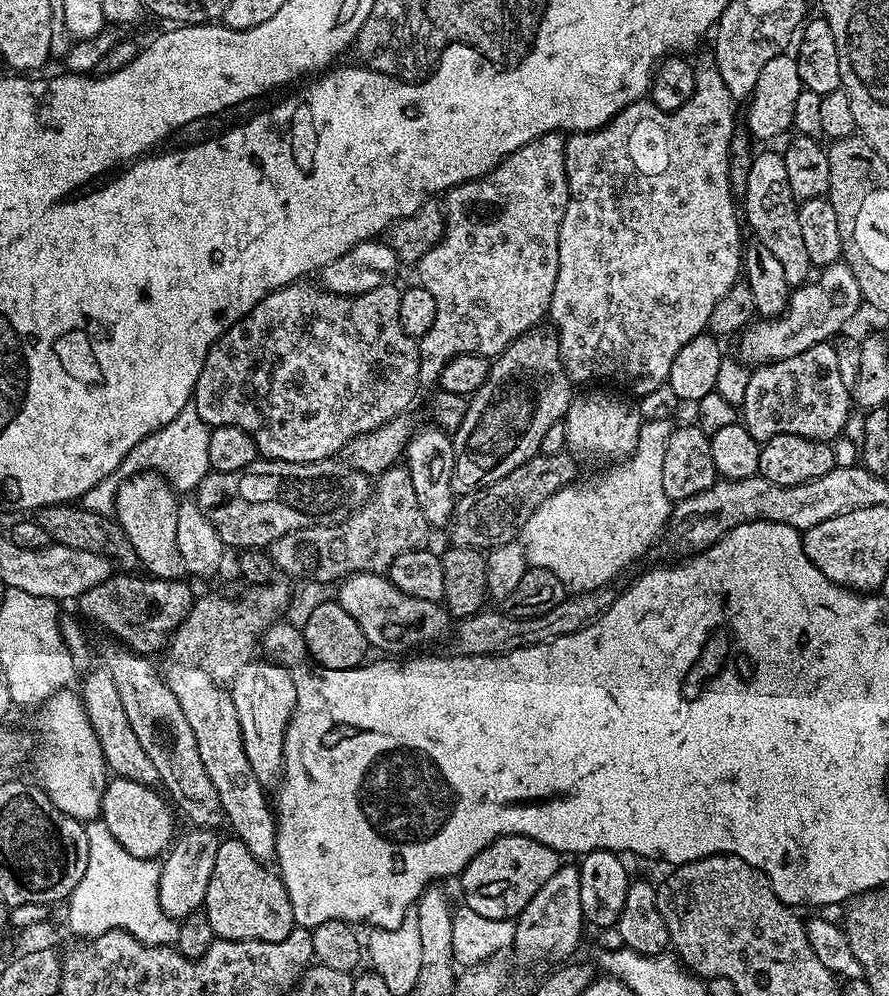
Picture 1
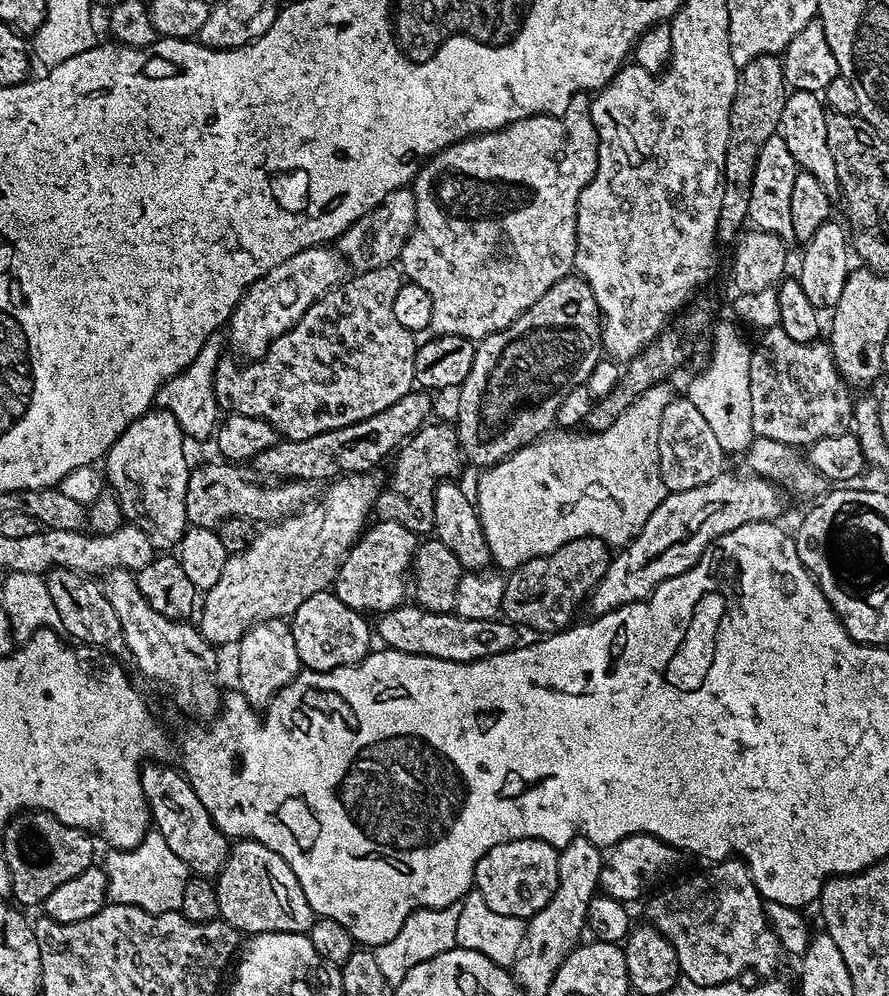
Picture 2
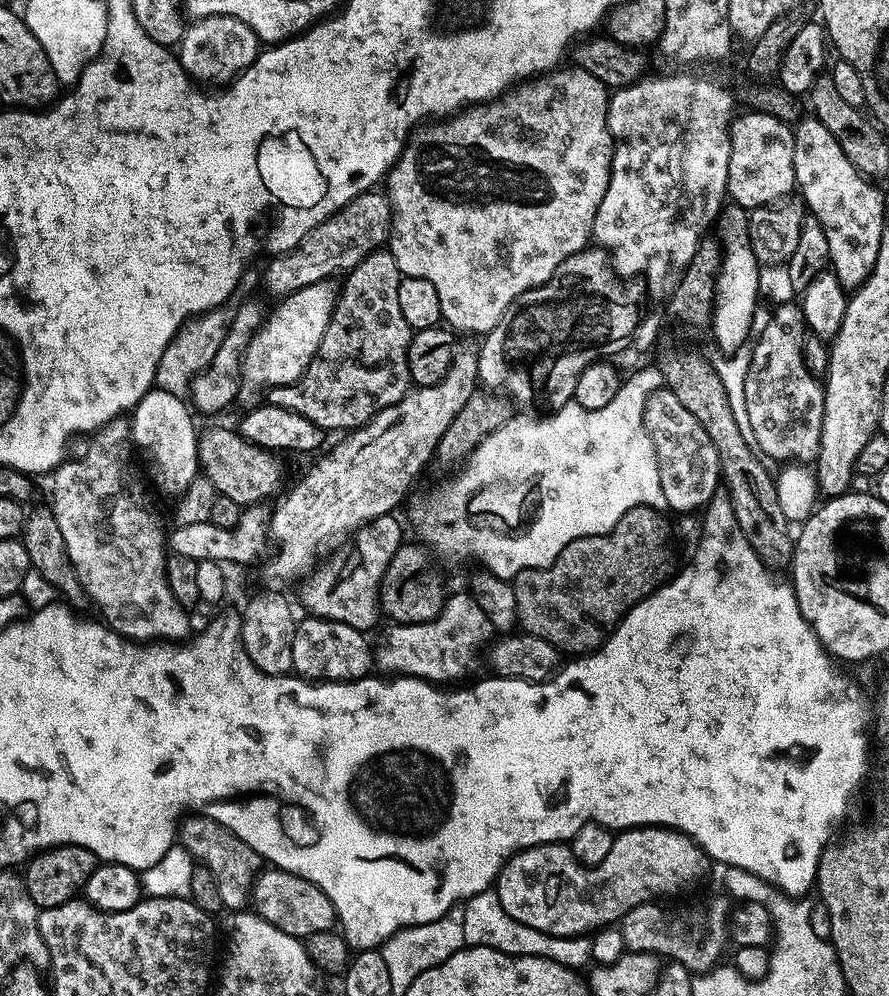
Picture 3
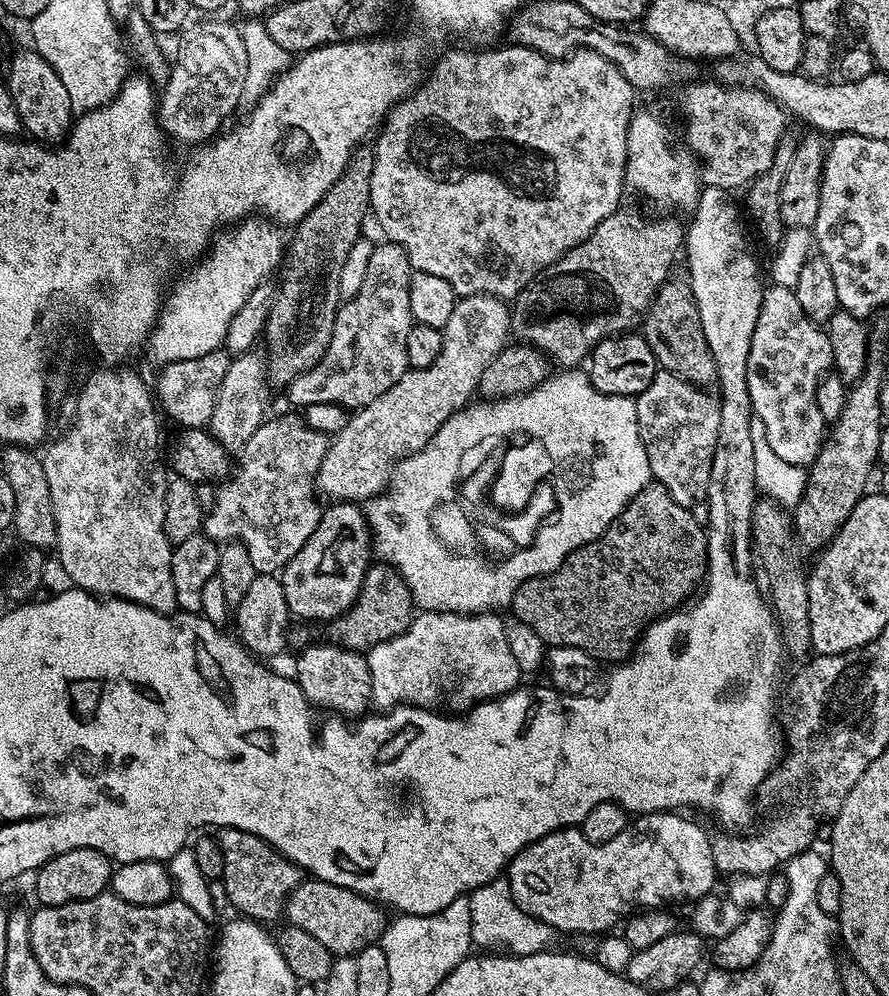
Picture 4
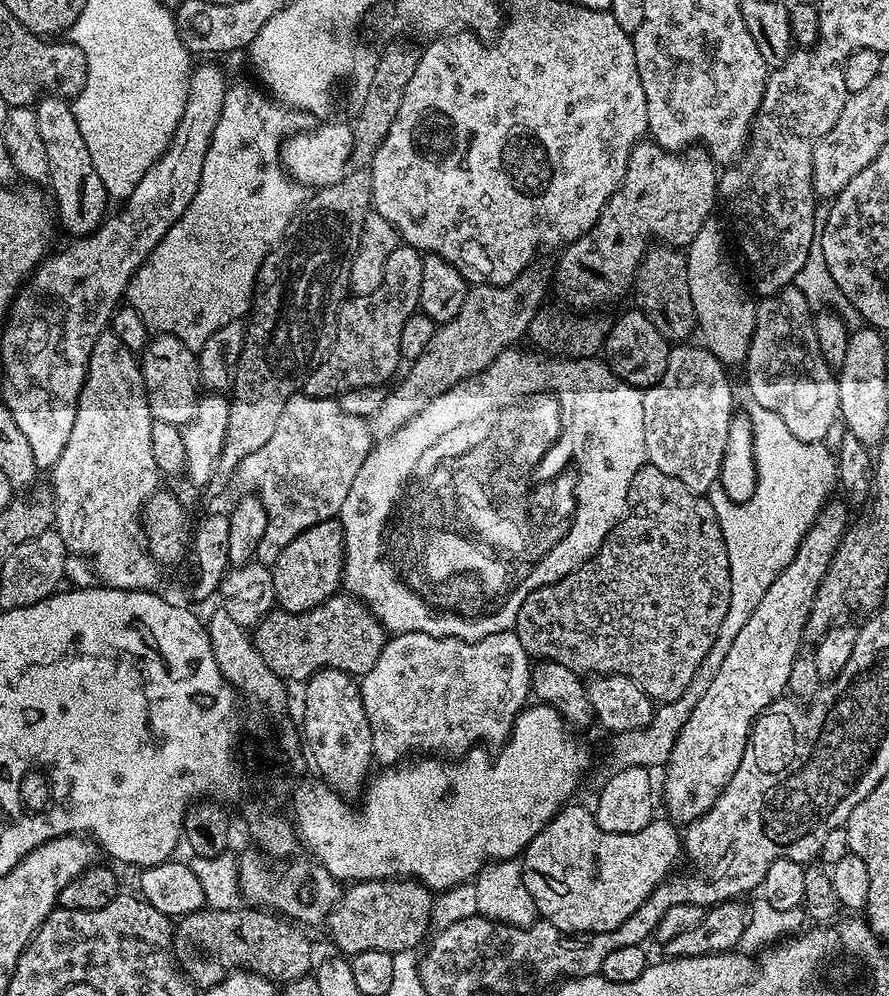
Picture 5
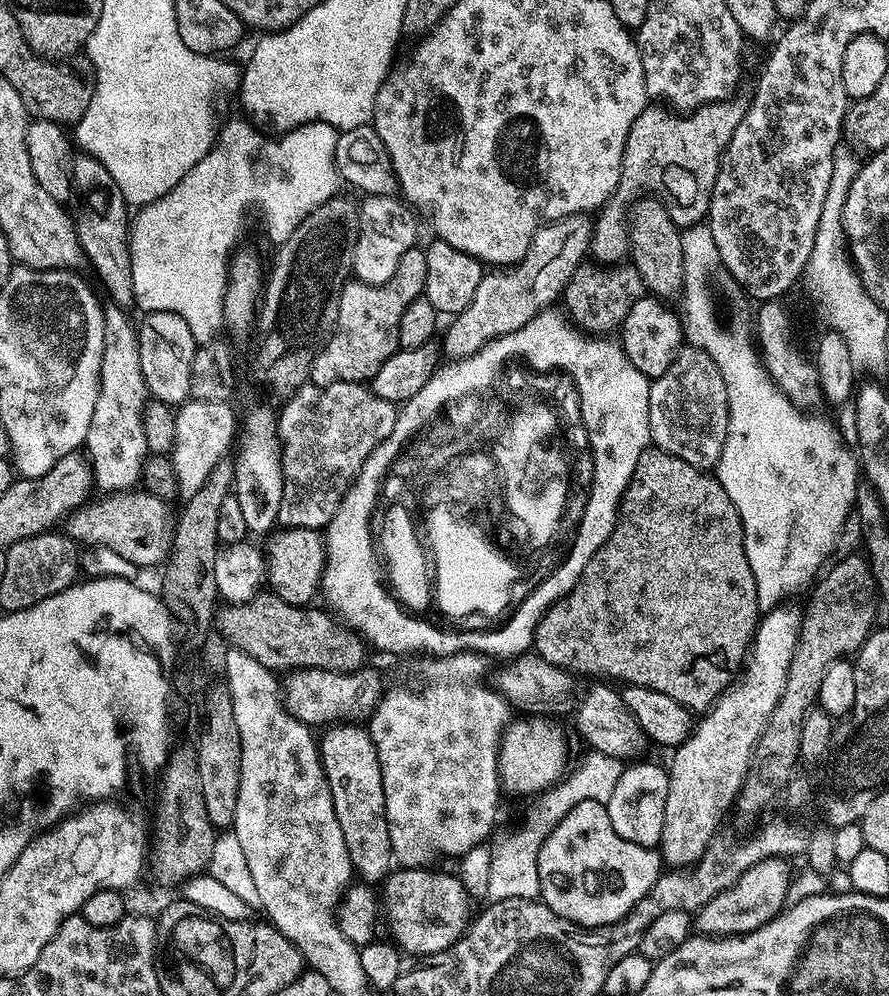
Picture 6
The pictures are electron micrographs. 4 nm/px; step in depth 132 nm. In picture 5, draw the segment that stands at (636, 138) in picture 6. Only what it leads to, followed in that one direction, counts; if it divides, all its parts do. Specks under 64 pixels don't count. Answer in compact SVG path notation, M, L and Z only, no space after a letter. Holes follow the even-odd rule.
M641 139L640 143L632 147L632 153L628 156L628 165L626 166L626 174L622 178L622 182L618 186L618 190L606 202L606 206L602 210L602 214L596 219L596 224L584 236L573 240L571 244L563 249L564 254L560 261L556 264L556 292L565 300L567 307L572 310L596 310L599 304L608 304L611 300L616 300L624 291L631 289L634 284L634 277L637 268L640 267L644 253L648 251L653 241L663 242L668 246L687 246L691 244L692 239L698 234L698 230L702 230L704 224L709 223L712 207L718 204L718 165L703 147L693 146L683 152L667 152L662 146L656 144L651 139Z

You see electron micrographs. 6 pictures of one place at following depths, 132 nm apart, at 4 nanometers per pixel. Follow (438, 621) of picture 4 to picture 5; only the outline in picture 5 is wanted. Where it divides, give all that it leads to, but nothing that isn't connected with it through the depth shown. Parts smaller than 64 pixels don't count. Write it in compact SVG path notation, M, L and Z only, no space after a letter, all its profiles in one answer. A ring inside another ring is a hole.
M515 631L499 632L490 634L481 640L459 640L449 636L430 636L421 632L401 632L393 635L387 641L378 654L378 662L374 662L374 670L367 672L359 681L360 693L362 694L362 706L366 708L366 718L370 724L370 734L372 735L372 755L375 763L380 766L392 766L403 756L408 756L411 752L436 752L432 754L444 754L440 752L449 752L455 758L463 757L471 753L472 748L479 740L485 740L488 744L499 745L507 740L508 735L512 733L512 723L516 721L517 716L524 711L530 700L530 689L532 687L532 664L528 652L522 646L522 642L516 636Z

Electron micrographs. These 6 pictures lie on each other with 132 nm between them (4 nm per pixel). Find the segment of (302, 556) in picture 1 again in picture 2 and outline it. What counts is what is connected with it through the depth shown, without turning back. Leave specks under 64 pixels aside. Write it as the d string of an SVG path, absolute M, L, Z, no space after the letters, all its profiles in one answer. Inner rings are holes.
M425 423L419 431L413 433L406 443L395 453L396 465L392 468L388 480L381 487L376 500L375 515L381 520L393 520L406 530L417 534L431 533L434 529L434 494L441 482L447 481L462 465L460 443L456 429L451 423Z

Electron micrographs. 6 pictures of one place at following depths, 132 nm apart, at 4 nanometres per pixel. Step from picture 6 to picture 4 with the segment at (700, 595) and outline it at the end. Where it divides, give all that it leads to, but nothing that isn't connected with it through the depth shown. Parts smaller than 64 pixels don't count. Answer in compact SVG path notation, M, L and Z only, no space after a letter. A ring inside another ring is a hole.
M655 482L648 483L648 485L620 511L620 516L598 539L571 552L562 562L562 566L558 566L558 570L554 570L545 576L535 576L526 582L522 582L522 586L518 586L518 590L512 599L510 605L511 611L522 622L526 622L526 626L530 626L534 630L534 634L538 634L538 638L544 640L545 645L551 646L557 644L558 646L574 646L578 650L586 650L588 656L595 656L597 661L600 662L604 662L604 660L612 660L611 662L623 661L625 657L633 651L634 645L642 635L642 630L647 628L652 621L659 620L661 616L666 616L669 612L675 612L677 608L681 607L681 605L697 591L698 585L703 581L707 573L708 534L705 525L701 523L701 521L700 524L696 521L696 514L693 509L684 508L678 502L674 502L674 498L670 498L666 486Z

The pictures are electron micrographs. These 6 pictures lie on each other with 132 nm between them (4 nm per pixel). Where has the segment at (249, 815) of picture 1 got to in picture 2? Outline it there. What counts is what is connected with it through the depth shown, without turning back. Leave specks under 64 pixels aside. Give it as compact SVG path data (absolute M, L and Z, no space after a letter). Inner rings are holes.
M131 572L107 573L102 580L102 589L118 614L127 655L140 667L141 674L165 684L182 711L203 722L211 721L222 707L222 688L212 677L217 649L208 643L199 627L192 622L171 620L158 614L158 610L154 610L138 590L136 577Z

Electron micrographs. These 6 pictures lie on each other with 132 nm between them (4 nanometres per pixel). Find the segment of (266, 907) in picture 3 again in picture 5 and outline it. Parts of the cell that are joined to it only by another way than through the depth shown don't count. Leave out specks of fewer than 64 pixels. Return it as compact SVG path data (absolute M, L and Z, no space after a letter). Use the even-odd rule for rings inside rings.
M411 878L358 880L341 891L336 907L327 916L326 927L341 953L382 950L395 954L415 949L415 944L429 935L433 905L433 893Z

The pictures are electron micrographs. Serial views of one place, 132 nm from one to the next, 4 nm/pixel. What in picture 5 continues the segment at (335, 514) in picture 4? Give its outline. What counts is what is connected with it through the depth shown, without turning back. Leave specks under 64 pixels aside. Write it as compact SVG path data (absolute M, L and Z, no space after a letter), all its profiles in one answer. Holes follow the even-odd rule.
M333 518L300 532L275 553L270 575L270 592L285 612L305 612L337 595L344 575L344 531Z

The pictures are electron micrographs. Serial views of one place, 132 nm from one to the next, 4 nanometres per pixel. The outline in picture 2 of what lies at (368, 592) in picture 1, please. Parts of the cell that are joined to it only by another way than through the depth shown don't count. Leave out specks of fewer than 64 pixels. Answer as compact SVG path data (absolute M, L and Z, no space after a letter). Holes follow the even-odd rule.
M401 606L383 613L379 617L380 632L378 628L378 636L384 639L383 643L387 647L398 650L399 652L409 652L415 656L433 656L434 658L442 658L450 662L462 662L469 664L475 660L485 660L496 654L509 652L510 649L517 647L516 632L517 625L508 623L503 618L494 620L471 620L470 618L462 618L452 612L428 612L425 608L419 606Z

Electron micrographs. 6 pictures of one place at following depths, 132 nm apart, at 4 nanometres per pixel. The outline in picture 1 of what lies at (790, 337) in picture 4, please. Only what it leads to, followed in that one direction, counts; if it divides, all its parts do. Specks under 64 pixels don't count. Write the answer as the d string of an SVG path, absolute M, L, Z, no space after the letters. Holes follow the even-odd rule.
M825 342L810 346L810 350L802 350L802 354L794 354L794 358L782 358L773 364L753 367L742 405L742 424L759 442L778 434L798 434L807 440L832 442L844 432L842 430L848 424L848 404L850 408L850 389L840 377L838 354L831 343Z

